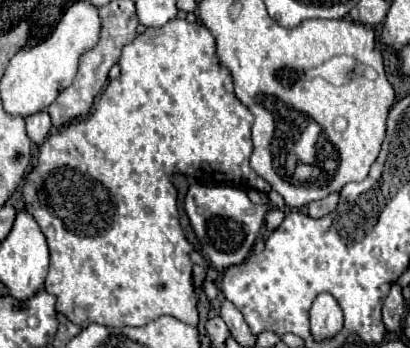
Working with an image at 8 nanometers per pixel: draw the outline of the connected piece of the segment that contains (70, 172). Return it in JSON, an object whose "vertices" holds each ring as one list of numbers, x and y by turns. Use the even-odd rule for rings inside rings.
{"vertices":[[172,19,170,23,158,27,158,29,146,29,142,35,138,35,132,43,128,43,122,49,120,55,120,77,116,81,110,81,106,91,102,93,100,101,94,107,94,113,88,119,72,121,52,133,42,145,38,153,38,165,26,175,22,185,22,201,26,211,36,219,40,225,48,249,50,249,50,271,46,277,46,293,56,297,56,311,64,313,72,323,80,327,88,327,90,323,100,323,108,327,142,327,162,315,172,315,182,323,196,325,198,323,198,311,196,311,196,293,192,285,192,261,190,251,192,245,186,241,184,231,180,227,180,215,177,209,177,191,172,185,172,177,182,171,196,171,196,167,216,169,216,177,224,179,230,185,242,187,242,189,258,189,262,193,270,191,270,185,256,175,250,169,250,155,252,155,252,143,250,143,250,127,252,127,252,113,238,103,234,95,232,77,226,67,222,67,216,59,216,47,214,37,210,31,200,23,188,23,184,19]]}

